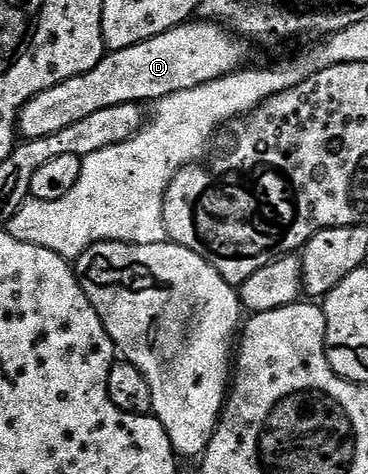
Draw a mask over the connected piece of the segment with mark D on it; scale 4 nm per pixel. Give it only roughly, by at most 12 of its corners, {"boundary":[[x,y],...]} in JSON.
{"boundary":[[191,20],[25,102],[18,134],[52,136],[129,102],[235,73],[245,41]]}

